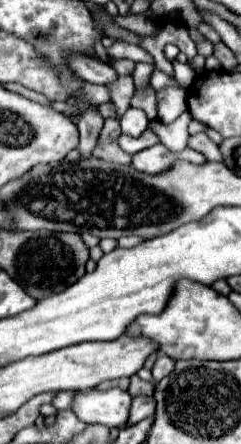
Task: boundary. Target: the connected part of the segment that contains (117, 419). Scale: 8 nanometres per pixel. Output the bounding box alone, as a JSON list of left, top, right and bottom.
[71,387,131,427]

